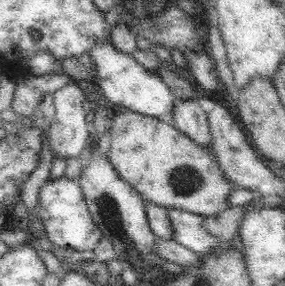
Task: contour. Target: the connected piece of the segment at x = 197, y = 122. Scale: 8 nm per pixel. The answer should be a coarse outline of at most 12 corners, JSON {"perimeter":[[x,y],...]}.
{"perimeter":[[175,100],[171,126],[201,148],[212,145],[209,121],[198,104]]}

